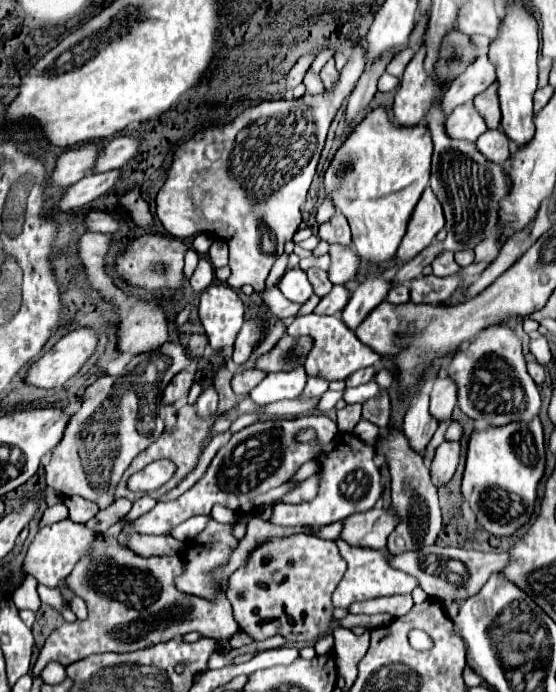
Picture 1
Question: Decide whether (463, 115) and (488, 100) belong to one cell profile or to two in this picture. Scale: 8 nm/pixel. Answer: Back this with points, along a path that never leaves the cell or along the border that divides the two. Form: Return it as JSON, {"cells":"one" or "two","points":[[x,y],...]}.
{"cells":"two","points":[[473,101],[476,110],[480,112],[480,114],[484,117],[485,123],[487,124],[487,127],[489,129]]}

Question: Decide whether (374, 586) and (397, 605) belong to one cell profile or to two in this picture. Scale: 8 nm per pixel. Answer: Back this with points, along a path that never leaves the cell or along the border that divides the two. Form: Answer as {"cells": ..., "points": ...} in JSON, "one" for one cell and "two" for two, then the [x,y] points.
{"cells":"two","points":[[348,609],[348,606],[350,606],[350,604],[353,604],[355,601],[364,601],[379,597],[392,597],[398,594],[411,594]]}

